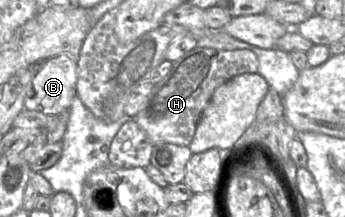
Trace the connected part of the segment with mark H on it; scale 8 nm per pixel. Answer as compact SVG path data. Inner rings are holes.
M196 47L173 62L171 70L155 84L146 105L134 120L154 144L167 142L189 146L202 112L214 91L237 75L257 73L258 67L259 61L256 54L248 49L216 50Z

